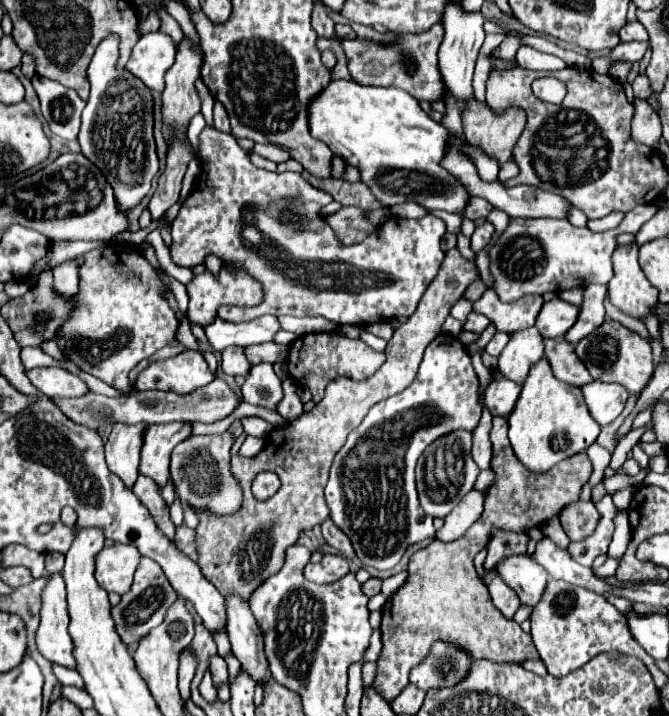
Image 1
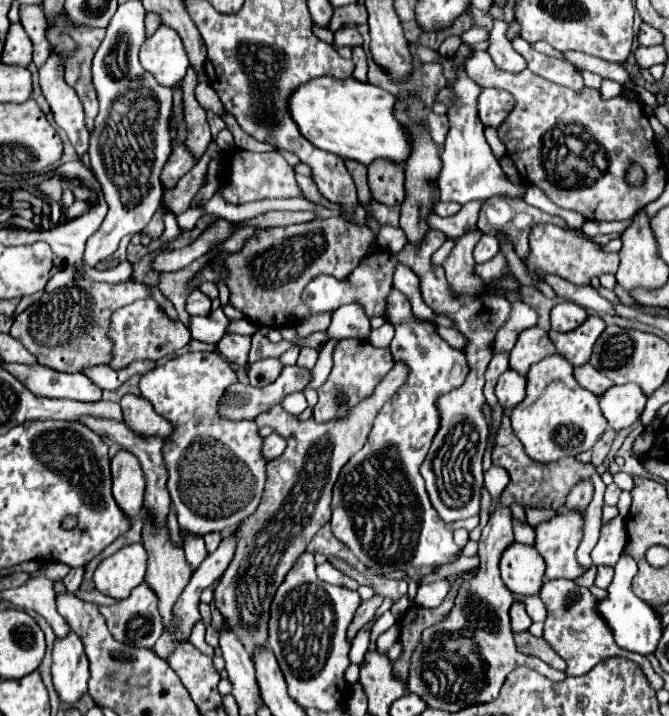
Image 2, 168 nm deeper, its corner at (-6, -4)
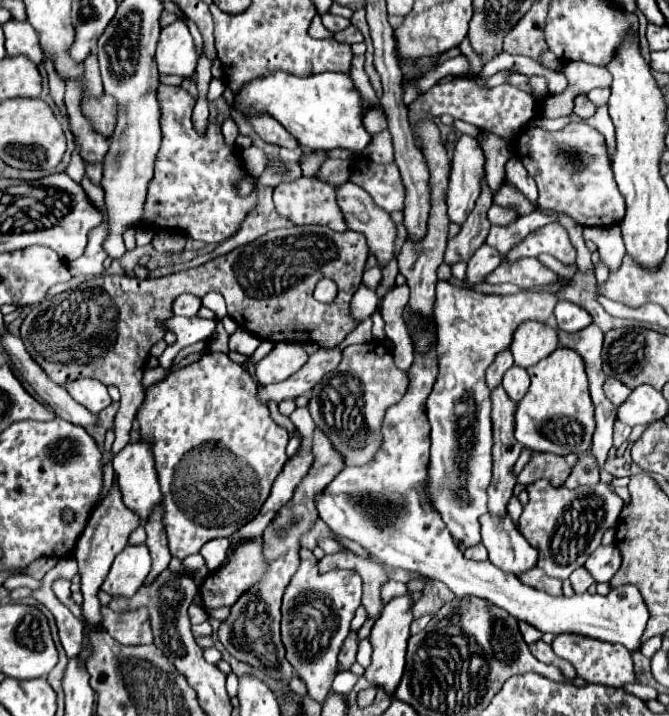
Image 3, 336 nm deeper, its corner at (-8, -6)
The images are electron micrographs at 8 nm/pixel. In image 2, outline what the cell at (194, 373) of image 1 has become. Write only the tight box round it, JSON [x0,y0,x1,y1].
[139,353,267,537]

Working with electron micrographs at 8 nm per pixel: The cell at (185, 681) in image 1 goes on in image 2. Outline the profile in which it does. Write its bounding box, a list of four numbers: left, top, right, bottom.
[189,621,213,657]

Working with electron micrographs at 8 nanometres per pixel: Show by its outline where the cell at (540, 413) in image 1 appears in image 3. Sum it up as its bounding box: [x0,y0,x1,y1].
[515,347,595,455]

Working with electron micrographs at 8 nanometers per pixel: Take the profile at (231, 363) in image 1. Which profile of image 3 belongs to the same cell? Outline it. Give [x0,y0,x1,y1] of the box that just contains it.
[229,327,261,355]

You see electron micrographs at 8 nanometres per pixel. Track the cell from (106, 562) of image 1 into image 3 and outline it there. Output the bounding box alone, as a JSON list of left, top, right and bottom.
[101,545,151,597]

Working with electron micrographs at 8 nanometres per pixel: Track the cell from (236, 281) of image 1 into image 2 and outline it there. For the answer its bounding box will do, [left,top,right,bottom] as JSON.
[185,291,211,315]

